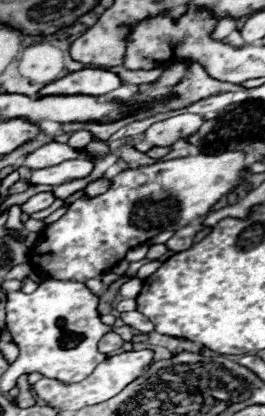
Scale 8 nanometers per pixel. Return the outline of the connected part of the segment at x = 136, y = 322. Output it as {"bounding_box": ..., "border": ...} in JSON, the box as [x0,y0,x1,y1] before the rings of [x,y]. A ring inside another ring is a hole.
{"bounding_box":[120,310,154,334],"border":[[[134,310],[134,312],[124,312],[120,318],[124,320],[124,324],[128,324],[130,328],[136,328],[136,330],[142,332],[142,334],[148,334],[148,332],[154,330],[154,324],[152,324],[144,314],[140,314],[138,310]]]}

